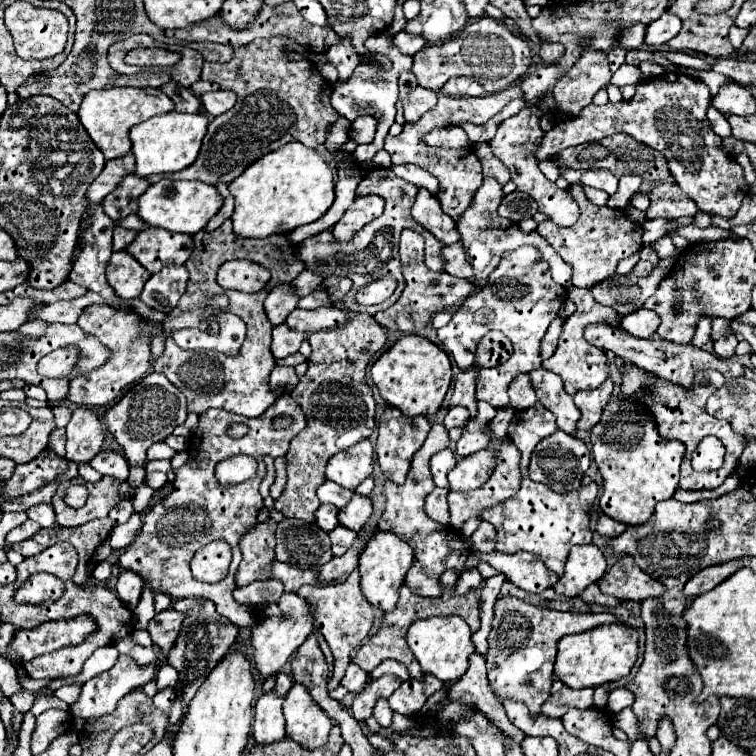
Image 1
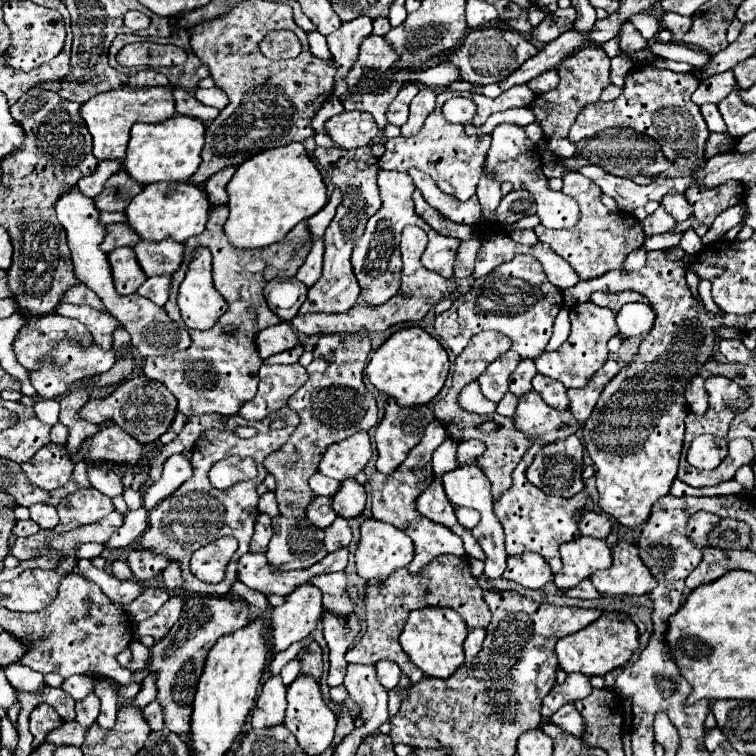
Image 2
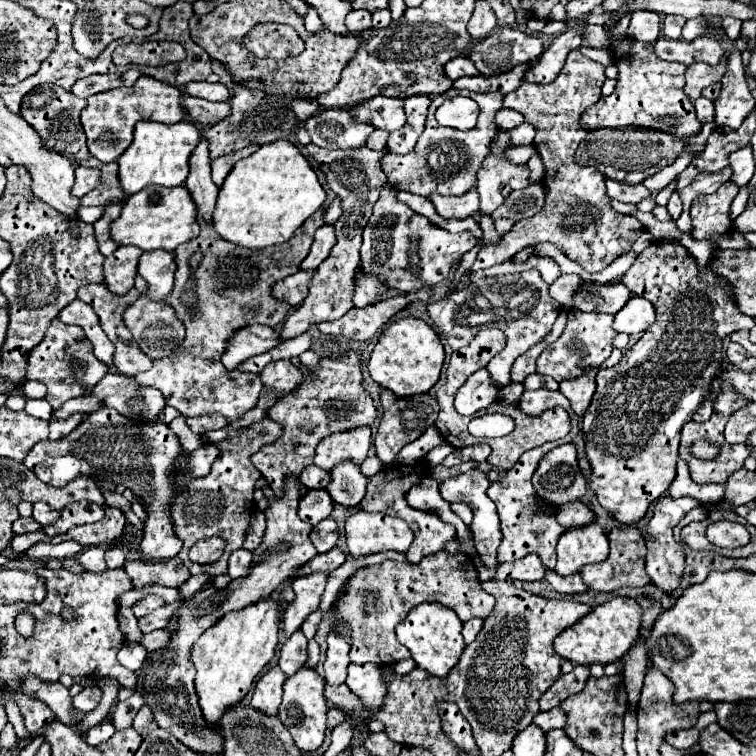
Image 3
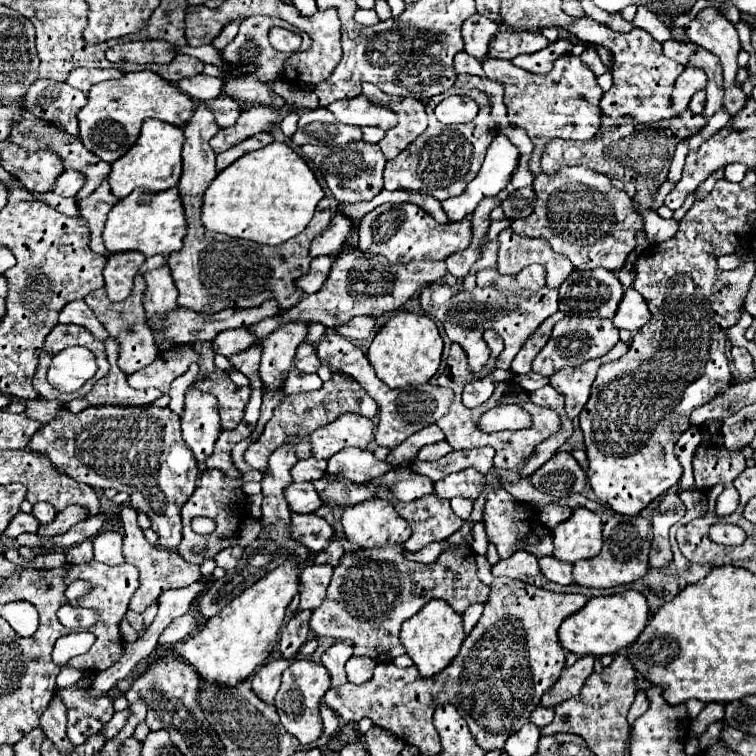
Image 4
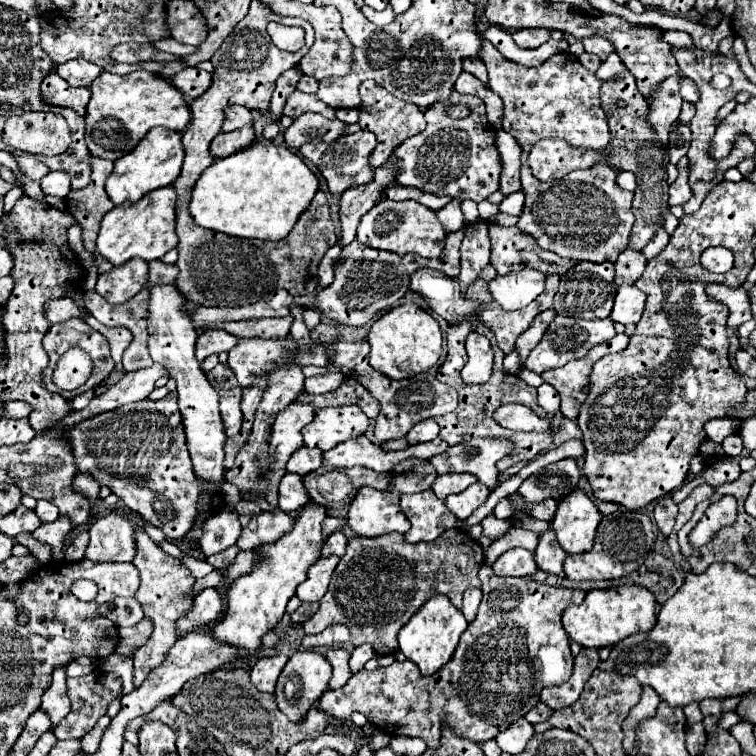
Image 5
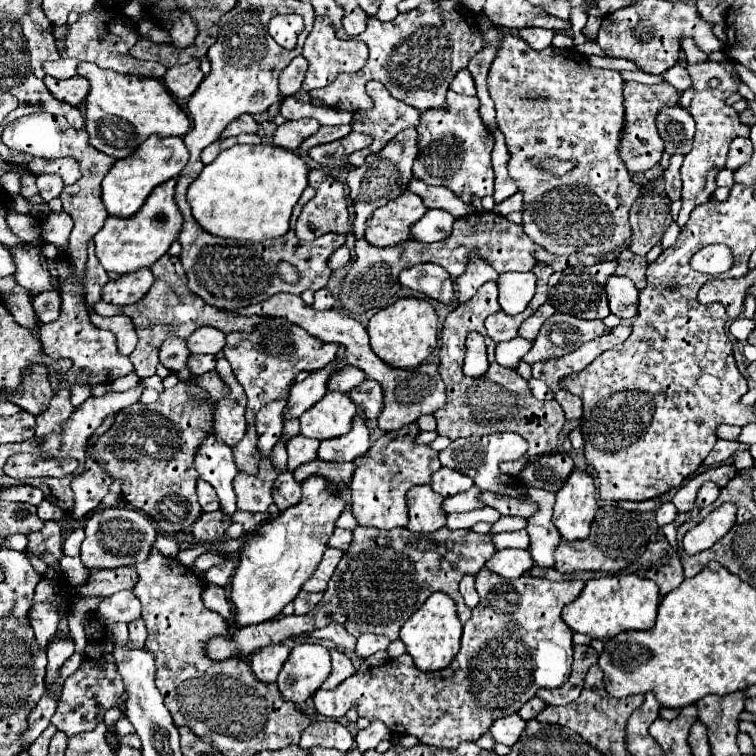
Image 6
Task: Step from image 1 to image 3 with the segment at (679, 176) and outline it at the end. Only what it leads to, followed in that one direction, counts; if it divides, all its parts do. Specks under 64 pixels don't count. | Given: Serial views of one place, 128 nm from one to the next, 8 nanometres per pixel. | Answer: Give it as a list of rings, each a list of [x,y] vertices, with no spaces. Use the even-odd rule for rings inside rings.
[[[624,38],[618,42],[614,40],[612,52],[615,63],[620,68],[616,90],[584,112],[580,118],[580,126],[584,130],[634,126],[668,132],[680,140],[696,136],[702,130],[700,120],[696,120],[694,102],[684,94],[684,64],[662,62],[656,58],[654,48],[648,42],[638,42],[634,38]],[[728,182],[722,184],[718,192],[710,196],[698,196],[696,200],[692,200],[690,216],[694,240],[710,240],[712,234],[726,234],[728,230],[732,230],[728,212],[738,190],[740,188],[734,182]]]

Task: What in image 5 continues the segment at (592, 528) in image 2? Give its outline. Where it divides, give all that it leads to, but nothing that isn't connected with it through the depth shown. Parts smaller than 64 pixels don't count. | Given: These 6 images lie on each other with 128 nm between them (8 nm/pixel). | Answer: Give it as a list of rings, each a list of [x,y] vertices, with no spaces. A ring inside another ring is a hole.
[[[552,498],[544,500],[542,504],[536,504],[536,508],[532,510],[532,516],[534,516],[534,518],[546,520],[546,522],[550,522],[550,520],[554,518],[554,514],[556,514],[556,502],[554,502]]]

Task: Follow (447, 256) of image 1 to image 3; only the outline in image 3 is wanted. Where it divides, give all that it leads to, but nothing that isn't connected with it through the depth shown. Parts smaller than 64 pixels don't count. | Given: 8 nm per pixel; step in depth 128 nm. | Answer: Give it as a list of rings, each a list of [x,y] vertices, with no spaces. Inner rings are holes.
[[[574,50],[568,54],[564,68],[554,82],[530,84],[524,80],[518,90],[504,96],[504,108],[524,114],[526,122],[536,128],[534,146],[538,148],[546,168],[546,206],[536,216],[516,222],[516,226],[502,236],[498,244],[482,244],[470,268],[472,272],[500,264],[526,246],[538,242],[552,242],[586,272],[600,272],[618,256],[630,252],[632,244],[644,232],[644,226],[634,216],[612,210],[600,170],[578,166],[574,162],[574,146],[578,146],[586,136],[586,130],[580,128],[580,116],[586,108],[600,100],[604,80],[604,66]]]

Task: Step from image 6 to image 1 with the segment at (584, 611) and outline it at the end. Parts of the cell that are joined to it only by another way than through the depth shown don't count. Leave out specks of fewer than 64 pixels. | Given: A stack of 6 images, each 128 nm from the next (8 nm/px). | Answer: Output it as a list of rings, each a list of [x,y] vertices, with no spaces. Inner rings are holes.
[[[606,624],[592,632],[570,634],[558,642],[554,674],[570,688],[596,688],[630,674],[638,656],[638,634],[626,624]]]

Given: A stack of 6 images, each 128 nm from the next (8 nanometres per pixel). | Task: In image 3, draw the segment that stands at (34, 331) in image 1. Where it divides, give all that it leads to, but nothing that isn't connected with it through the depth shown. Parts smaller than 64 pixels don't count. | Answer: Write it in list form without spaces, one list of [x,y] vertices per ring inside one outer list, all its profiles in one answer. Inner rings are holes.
[[[58,318],[52,320],[42,342],[36,344],[36,348],[32,348],[32,352],[28,354],[28,366],[26,366],[28,380],[40,380],[46,384],[46,388],[48,388],[46,400],[52,404],[54,410],[62,408],[62,404],[70,398],[88,396],[88,392],[92,392],[92,388],[102,380],[102,376],[106,372],[108,372],[108,366],[102,364],[94,356],[92,344],[86,340],[84,330],[80,326],[68,326],[68,324],[60,322]],[[74,364],[80,364],[84,368],[80,378],[74,376]]]

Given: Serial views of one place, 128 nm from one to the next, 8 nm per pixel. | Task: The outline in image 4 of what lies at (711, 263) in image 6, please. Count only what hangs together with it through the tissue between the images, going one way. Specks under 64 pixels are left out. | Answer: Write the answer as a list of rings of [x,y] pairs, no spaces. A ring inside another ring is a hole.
[[[726,254],[718,258],[717,264],[722,268],[722,270],[736,270],[736,268],[742,264],[742,260],[740,260],[740,258],[736,258],[734,254]]]

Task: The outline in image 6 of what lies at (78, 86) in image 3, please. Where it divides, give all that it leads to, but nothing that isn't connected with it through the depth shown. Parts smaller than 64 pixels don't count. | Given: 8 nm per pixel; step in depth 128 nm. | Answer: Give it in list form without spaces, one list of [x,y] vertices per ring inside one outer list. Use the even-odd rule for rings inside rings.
[[[60,58],[60,60],[54,60],[54,62],[48,62],[44,64],[44,72],[50,74],[50,76],[56,76],[56,78],[62,78],[62,80],[68,80],[72,76],[76,76],[76,68],[78,68],[80,60],[76,58]]]

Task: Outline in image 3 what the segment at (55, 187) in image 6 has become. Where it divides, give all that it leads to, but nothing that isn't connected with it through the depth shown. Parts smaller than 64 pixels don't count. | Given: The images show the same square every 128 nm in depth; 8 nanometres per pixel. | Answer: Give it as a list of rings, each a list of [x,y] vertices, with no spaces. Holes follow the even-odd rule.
[[[78,166],[76,168],[76,184],[72,188],[72,194],[78,196],[78,198],[82,198],[84,194],[92,192],[98,184],[100,184],[100,170],[98,168]]]

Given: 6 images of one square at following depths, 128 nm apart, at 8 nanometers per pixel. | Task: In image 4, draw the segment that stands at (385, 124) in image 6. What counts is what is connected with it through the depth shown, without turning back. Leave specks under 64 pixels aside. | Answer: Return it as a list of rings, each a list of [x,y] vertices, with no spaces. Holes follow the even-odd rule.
[[[364,84],[362,94],[368,98],[374,98],[376,104],[388,104],[398,116],[398,126],[388,130],[386,136],[378,142],[388,160],[396,158],[400,152],[404,152],[404,148],[408,148],[424,132],[428,118],[426,118],[422,100],[414,100],[410,96],[408,98],[388,96],[372,84]]]

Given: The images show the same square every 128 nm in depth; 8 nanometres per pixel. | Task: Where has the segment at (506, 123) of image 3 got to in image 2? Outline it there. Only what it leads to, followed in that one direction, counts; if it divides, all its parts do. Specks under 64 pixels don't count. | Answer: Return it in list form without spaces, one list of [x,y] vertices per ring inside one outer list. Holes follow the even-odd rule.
[[[528,107],[514,108],[514,110],[502,110],[502,112],[496,112],[492,114],[486,124],[482,124],[480,128],[474,128],[472,132],[468,134],[490,134],[498,124],[502,122],[510,122],[510,124],[520,124],[520,126],[526,126],[526,124],[532,124],[536,118],[534,118],[534,112]]]

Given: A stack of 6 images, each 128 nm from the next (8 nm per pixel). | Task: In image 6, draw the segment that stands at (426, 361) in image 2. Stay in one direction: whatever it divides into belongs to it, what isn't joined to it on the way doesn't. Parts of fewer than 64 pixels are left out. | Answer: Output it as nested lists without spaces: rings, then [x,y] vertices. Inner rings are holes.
[[[400,298],[396,304],[380,310],[370,318],[368,334],[374,354],[392,368],[414,368],[422,364],[436,348],[436,312],[426,300]]]

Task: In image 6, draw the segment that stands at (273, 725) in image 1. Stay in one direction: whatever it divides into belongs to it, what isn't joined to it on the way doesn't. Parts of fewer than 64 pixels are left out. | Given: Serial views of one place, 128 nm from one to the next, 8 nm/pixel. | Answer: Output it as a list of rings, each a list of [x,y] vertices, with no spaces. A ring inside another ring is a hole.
[[[276,644],[276,646],[268,646],[262,648],[260,652],[256,652],[250,660],[250,668],[254,672],[254,676],[264,682],[264,684],[272,684],[278,678],[278,672],[282,670],[282,664],[286,662],[290,650],[284,644]]]

